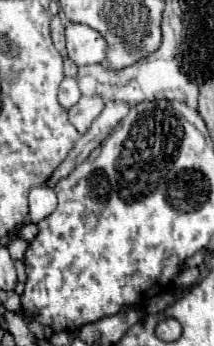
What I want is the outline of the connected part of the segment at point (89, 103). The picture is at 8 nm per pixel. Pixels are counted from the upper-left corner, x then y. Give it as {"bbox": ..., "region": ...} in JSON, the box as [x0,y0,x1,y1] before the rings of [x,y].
{"bbox":[69,95,105,135],"region":[[[99,95],[81,97],[79,103],[69,109],[69,123],[83,135],[91,127],[93,119],[103,111],[103,107],[105,107],[105,99]]]}

